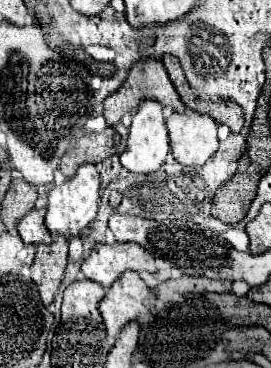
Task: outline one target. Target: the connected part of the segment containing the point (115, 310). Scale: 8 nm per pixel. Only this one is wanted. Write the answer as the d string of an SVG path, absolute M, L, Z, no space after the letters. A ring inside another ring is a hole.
M124 272L100 302L100 314L104 318L108 340L116 340L116 334L132 322L140 320L156 304L154 292L136 272Z

